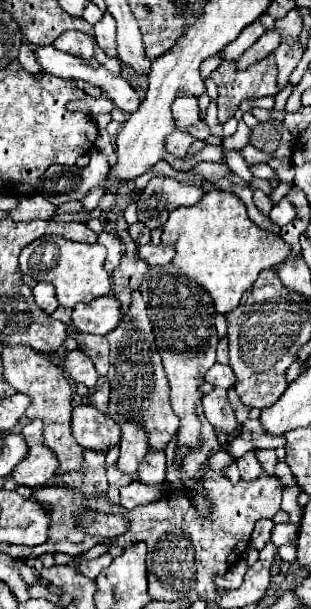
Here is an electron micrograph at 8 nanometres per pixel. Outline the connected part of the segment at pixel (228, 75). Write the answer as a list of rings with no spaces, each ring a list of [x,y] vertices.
[[[267,55],[247,69],[237,69],[237,61],[223,61],[219,69],[211,73],[211,79],[219,89],[219,123],[225,123],[235,115],[241,101],[277,95],[275,55]]]

